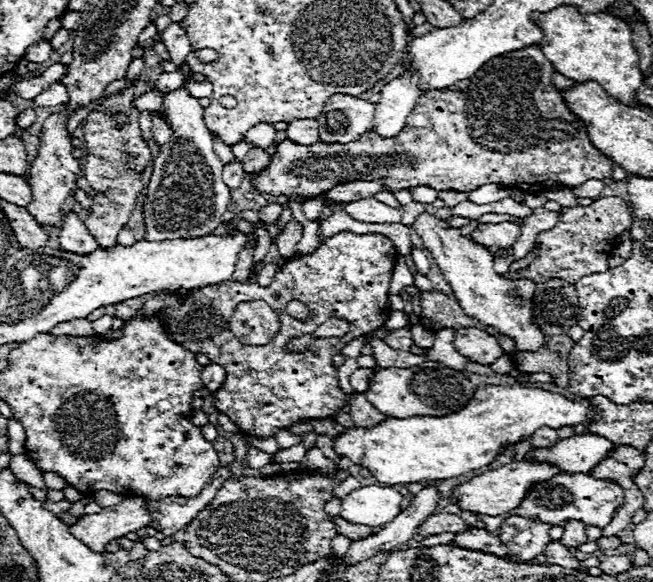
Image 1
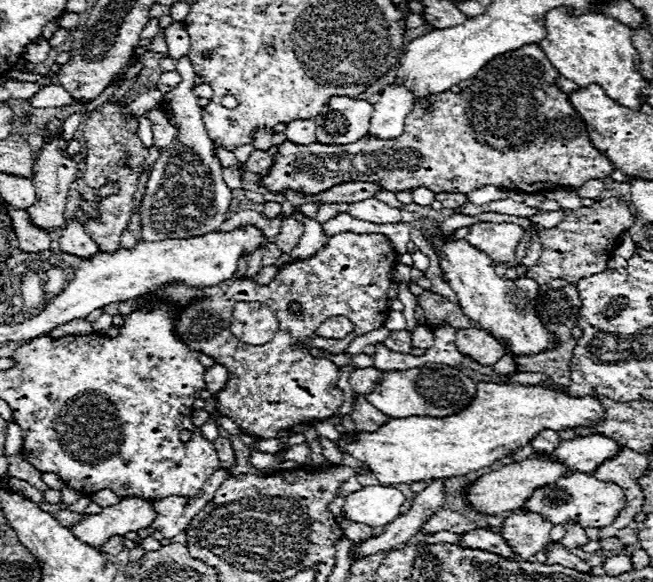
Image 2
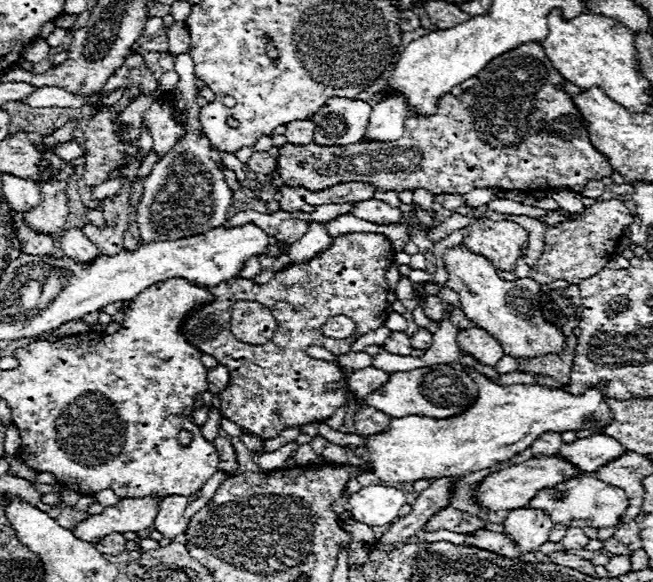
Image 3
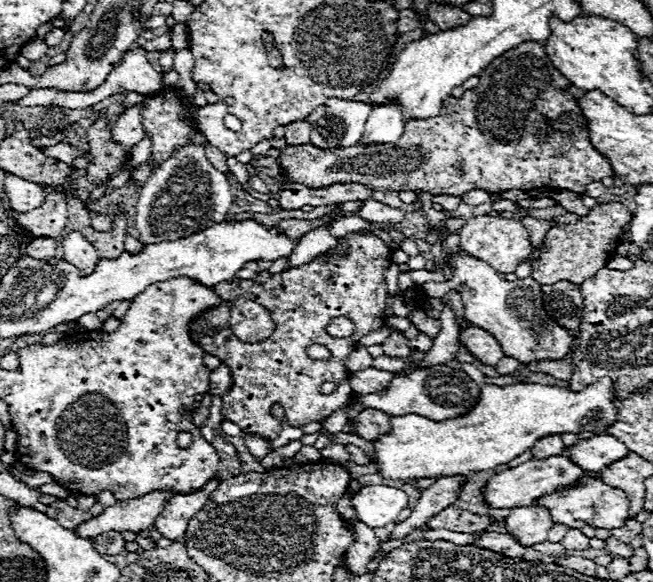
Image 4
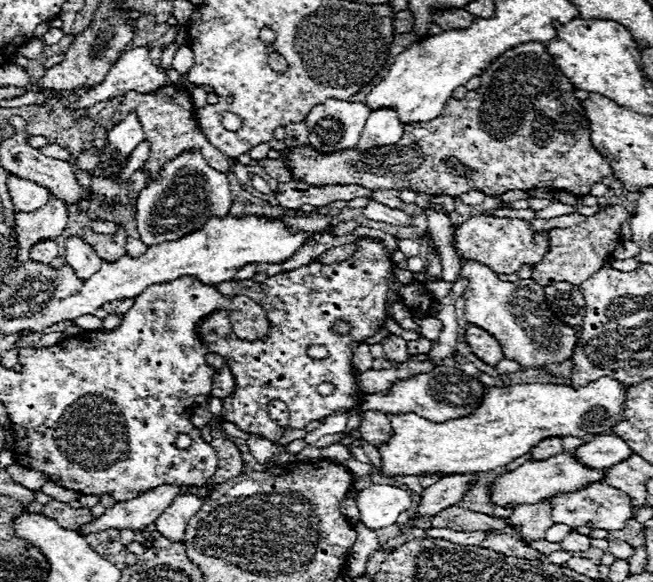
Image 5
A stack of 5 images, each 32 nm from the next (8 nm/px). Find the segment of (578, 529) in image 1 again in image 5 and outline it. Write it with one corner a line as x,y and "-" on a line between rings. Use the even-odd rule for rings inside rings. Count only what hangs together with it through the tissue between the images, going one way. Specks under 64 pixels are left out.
568,532
560,544
566,552
584,552
590,548
590,538
578,532

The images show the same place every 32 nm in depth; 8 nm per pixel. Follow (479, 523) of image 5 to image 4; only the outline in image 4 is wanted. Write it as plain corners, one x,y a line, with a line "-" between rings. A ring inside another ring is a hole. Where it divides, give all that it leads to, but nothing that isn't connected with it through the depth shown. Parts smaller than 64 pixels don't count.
454,506
444,508
442,512
438,512
436,516
430,518
430,522
426,524
428,530
438,530
438,528
446,528
446,530
454,530
454,532
480,532
486,530
486,526
490,526
492,520
488,520
486,516
478,516

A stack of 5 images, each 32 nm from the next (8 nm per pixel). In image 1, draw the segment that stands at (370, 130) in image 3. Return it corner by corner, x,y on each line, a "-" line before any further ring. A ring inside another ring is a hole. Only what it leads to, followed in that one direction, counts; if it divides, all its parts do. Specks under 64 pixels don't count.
408,70
400,74
382,88
380,96
372,128
382,136
396,136
404,128
406,116
414,110
422,96
418,72

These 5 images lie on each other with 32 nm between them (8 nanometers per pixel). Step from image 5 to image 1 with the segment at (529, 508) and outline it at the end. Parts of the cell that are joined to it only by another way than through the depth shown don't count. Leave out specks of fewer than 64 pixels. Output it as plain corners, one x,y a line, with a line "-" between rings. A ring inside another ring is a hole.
522,516
506,518
500,526
500,540
510,552
506,558
514,562
530,562
534,556
542,554
550,542
548,530
550,524
538,520
528,520

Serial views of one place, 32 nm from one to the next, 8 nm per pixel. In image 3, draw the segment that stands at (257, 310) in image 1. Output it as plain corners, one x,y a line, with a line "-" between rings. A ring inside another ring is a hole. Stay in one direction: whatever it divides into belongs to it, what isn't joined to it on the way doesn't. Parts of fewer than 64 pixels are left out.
240,300
232,306
232,320
230,330
246,344
266,344
274,330
278,328
270,308
258,302

